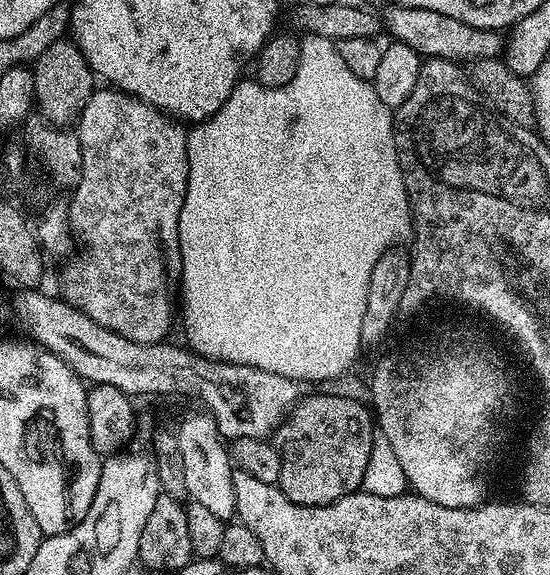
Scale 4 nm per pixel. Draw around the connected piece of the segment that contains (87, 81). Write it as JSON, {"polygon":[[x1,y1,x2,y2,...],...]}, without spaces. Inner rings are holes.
{"polygon":[[68,38,56,40,35,60,32,77,34,78,34,104,39,115,57,126,68,126,79,121,80,112,92,97,98,84,97,77,86,62,82,50]]}

